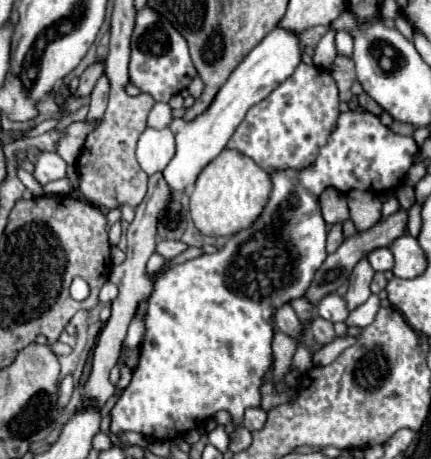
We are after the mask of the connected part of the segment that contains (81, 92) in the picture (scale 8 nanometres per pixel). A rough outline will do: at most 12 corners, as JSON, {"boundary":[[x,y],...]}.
{"boundary":[[96,60],[82,72],[76,96],[90,96],[104,62]]}

